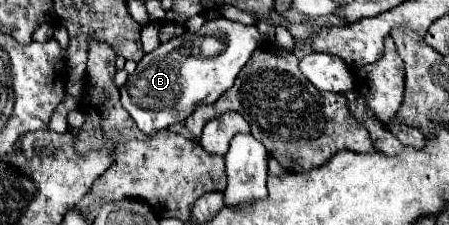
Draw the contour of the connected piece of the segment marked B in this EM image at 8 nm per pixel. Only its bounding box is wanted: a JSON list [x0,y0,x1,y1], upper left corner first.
[120,18,260,136]

